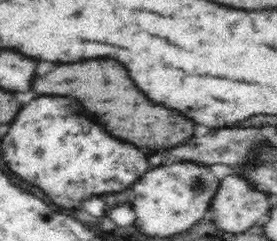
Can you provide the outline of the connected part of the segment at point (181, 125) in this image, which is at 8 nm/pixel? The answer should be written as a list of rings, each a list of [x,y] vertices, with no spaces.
[[[85,60],[75,64],[61,64],[55,70],[43,74],[37,74],[33,80],[33,92],[43,96],[69,96],[81,102],[83,110],[109,130],[111,136],[131,142],[135,146],[149,146],[149,148],[171,148],[187,138],[193,136],[193,122],[183,118],[177,110],[163,108],[159,104],[153,104],[141,90],[135,86],[135,82],[129,78],[125,68],[115,60]]]

